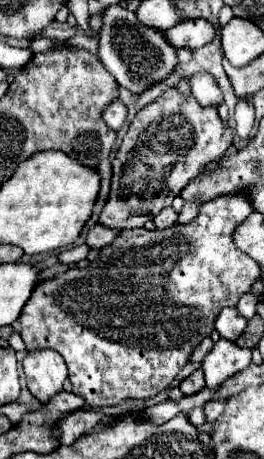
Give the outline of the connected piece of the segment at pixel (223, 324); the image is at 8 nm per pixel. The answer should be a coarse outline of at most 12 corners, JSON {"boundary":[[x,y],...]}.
{"boundary":[[223,308],[215,330],[227,340],[239,338],[247,320],[237,308]]}

